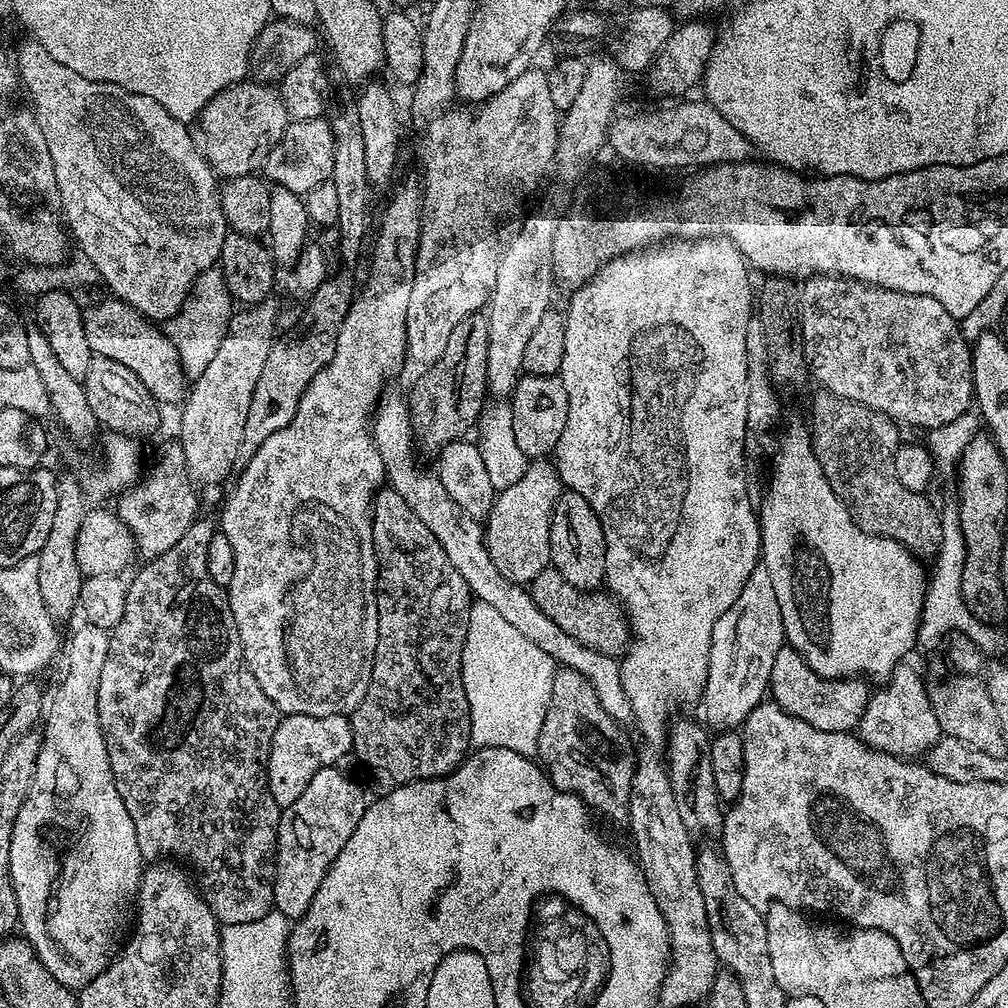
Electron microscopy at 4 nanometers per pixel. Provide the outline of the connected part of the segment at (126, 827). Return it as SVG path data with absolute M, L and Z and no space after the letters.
M89 622L82 623L80 629L73 634L72 637L67 637L66 640L66 652L68 648L68 669L64 672L64 677L60 680L60 685L56 688L56 693L50 696L50 703L46 708L46 719L42 724L42 739L40 742L40 753L36 759L36 769L34 770L34 778L32 779L32 789L28 791L28 796L22 802L22 810L18 810L18 818L14 822L14 830L12 831L12 841L10 842L10 872L12 874L12 885L16 888L16 901L18 902L18 914L20 915L18 921L19 931L22 933L23 939L27 940L32 948L35 949L38 954L40 961L48 970L50 974L54 974L54 978L58 978L58 982L62 982L67 988L73 990L79 990L86 987L90 982L94 982L94 978L98 978L98 974L105 972L109 966L112 965L113 960L120 955L120 949L125 943L126 937L130 932L130 925L134 920L134 909L138 904L138 893L140 891L140 878L144 874L144 869L146 867L146 861L143 856L141 856L138 850L138 834L134 830L134 822L130 818L130 810L126 810L126 802L122 802L122 794L118 794L116 789L116 779L112 773L112 767L110 766L110 758L108 757L108 741L104 738L104 731L100 725L100 719L98 718L98 682L102 678L102 666L106 666L106 654L108 653L108 638L109 633L105 629L101 628L96 624L91 624Z

